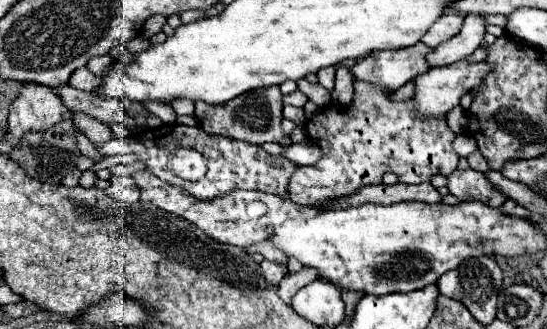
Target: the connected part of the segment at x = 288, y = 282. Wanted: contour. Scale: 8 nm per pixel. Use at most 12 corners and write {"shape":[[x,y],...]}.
{"shape":[[311,267],[287,273],[279,297],[289,305],[293,295],[321,279]]}

